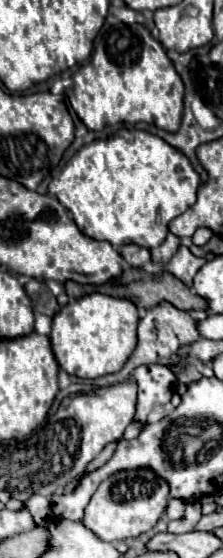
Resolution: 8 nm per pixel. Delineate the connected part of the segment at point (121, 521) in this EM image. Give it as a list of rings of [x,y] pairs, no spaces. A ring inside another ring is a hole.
[[[126,470],[122,474],[110,476],[102,482],[84,510],[82,524],[92,530],[100,540],[114,542],[126,538],[138,538],[140,534],[152,530],[160,516],[164,514],[168,502],[168,486],[150,470]]]

